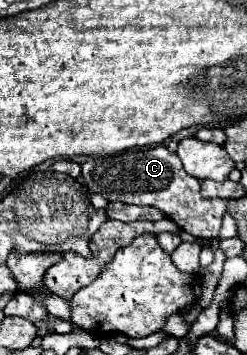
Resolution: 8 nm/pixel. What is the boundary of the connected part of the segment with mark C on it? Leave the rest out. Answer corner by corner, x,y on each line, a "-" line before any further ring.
140,147
110,155
106,159
88,159
82,163
82,177
92,193
98,193
108,201
156,207
190,235
214,237
220,233
220,223
228,201
202,197
200,181
188,175
180,157
166,147

